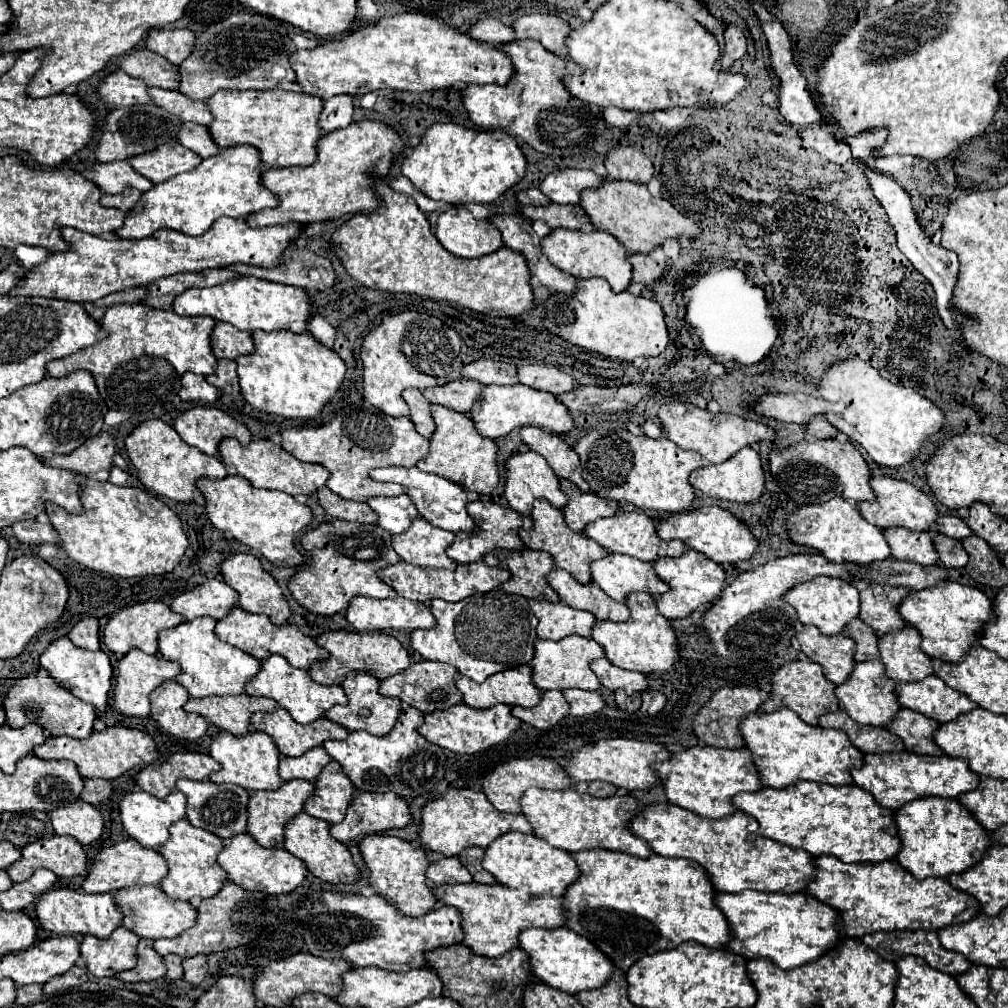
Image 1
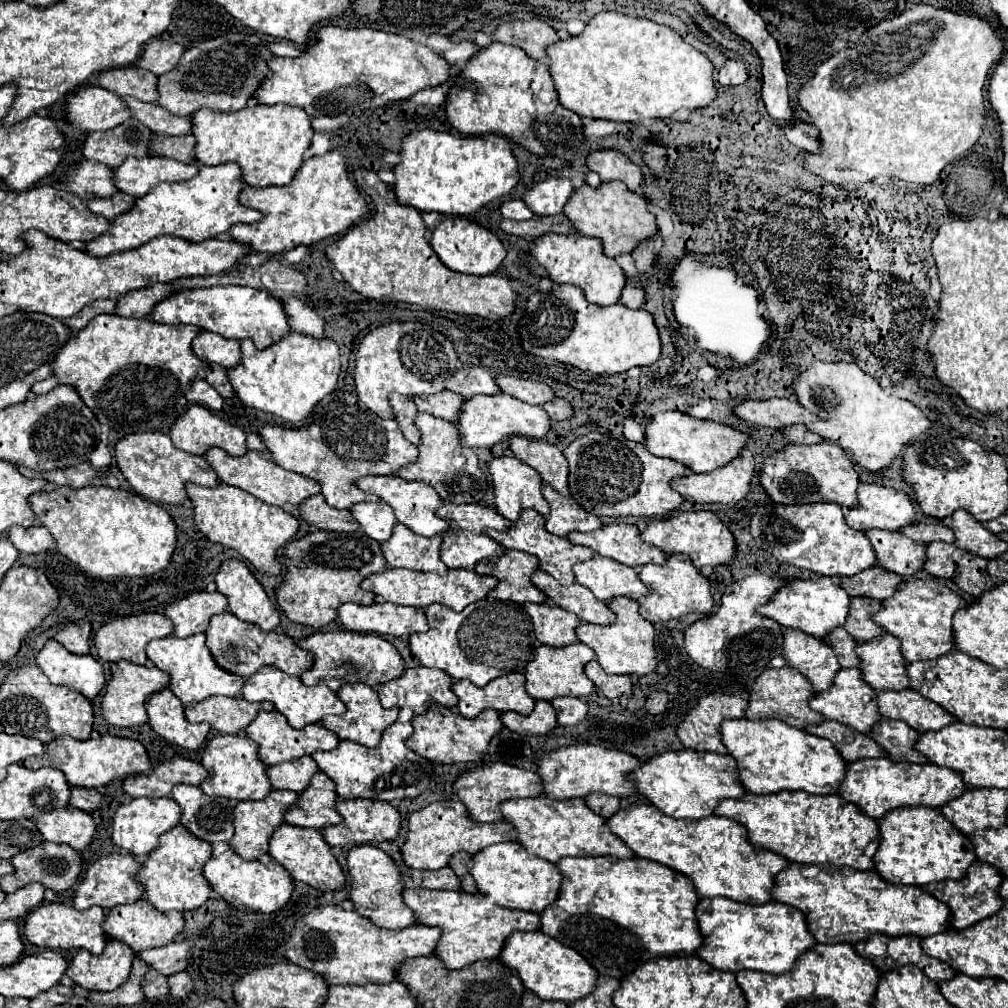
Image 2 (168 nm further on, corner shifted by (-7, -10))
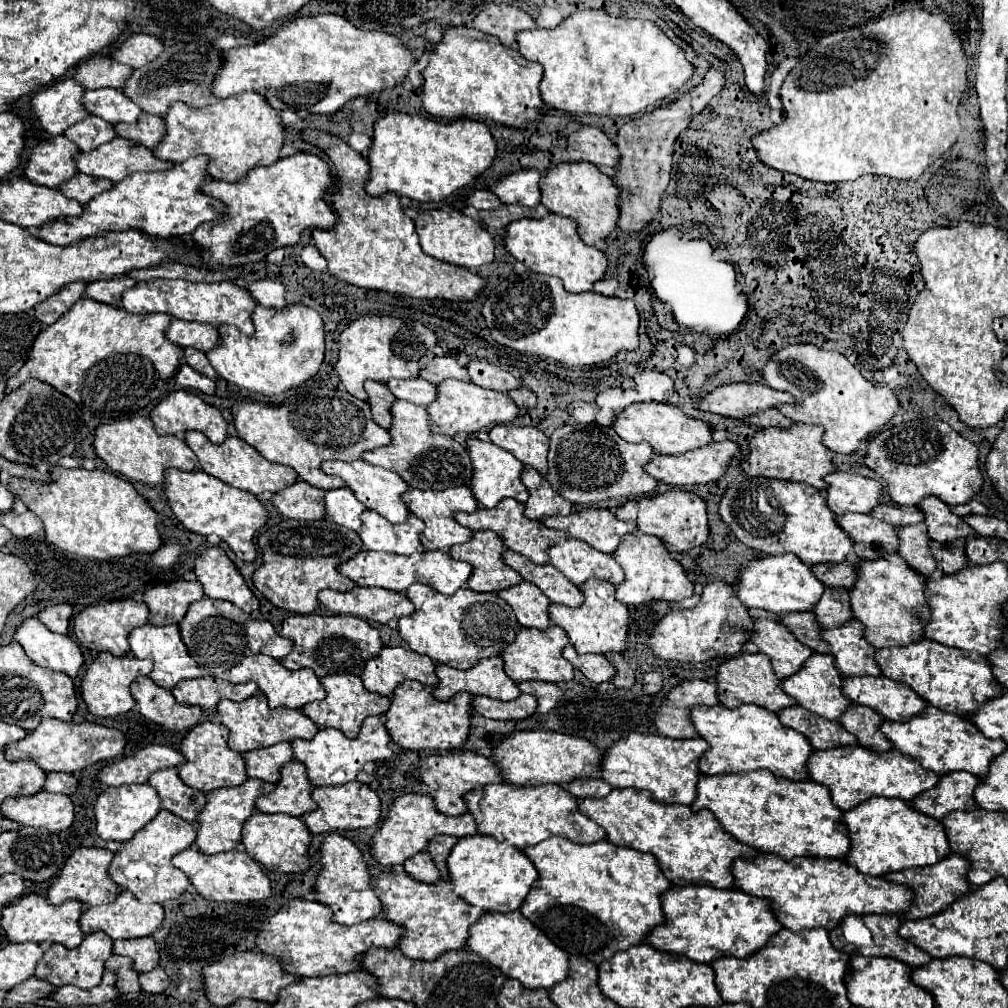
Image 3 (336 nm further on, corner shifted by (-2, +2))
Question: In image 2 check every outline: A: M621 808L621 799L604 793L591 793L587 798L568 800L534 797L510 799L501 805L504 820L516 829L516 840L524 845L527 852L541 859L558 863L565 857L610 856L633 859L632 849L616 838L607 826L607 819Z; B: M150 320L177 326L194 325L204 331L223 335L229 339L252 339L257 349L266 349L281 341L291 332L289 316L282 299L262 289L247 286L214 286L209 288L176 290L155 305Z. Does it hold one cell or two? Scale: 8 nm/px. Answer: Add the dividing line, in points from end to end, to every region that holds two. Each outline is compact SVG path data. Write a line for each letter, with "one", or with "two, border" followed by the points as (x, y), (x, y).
A: two, border (584, 798), (586, 804), (593, 811), (607, 818)
B: one

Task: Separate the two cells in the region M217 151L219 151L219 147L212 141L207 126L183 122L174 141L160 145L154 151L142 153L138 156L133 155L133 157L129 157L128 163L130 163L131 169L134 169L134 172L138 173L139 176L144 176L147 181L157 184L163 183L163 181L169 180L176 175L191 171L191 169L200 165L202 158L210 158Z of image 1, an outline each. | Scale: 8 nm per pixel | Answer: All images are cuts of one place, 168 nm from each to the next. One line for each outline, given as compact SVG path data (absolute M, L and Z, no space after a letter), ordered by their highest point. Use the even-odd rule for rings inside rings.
M183 122L175 141L202 158L210 158L219 151L218 145L214 144L208 133L208 127L198 123Z
M175 140L148 153L129 157L131 169L154 184L163 183L176 175L187 173L200 165L202 157Z

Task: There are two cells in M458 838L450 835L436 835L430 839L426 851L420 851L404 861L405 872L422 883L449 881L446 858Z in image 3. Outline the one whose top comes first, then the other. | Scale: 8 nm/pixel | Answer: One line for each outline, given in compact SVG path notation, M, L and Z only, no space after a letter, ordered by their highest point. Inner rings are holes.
M436 835L430 839L426 852L431 856L433 863L438 868L440 878L449 881L449 872L446 866L446 858L453 849L453 845L458 842L458 838L450 835Z
M420 851L412 858L406 859L403 865L408 875L422 883L432 884L441 880L438 868L433 863L430 854L426 851Z

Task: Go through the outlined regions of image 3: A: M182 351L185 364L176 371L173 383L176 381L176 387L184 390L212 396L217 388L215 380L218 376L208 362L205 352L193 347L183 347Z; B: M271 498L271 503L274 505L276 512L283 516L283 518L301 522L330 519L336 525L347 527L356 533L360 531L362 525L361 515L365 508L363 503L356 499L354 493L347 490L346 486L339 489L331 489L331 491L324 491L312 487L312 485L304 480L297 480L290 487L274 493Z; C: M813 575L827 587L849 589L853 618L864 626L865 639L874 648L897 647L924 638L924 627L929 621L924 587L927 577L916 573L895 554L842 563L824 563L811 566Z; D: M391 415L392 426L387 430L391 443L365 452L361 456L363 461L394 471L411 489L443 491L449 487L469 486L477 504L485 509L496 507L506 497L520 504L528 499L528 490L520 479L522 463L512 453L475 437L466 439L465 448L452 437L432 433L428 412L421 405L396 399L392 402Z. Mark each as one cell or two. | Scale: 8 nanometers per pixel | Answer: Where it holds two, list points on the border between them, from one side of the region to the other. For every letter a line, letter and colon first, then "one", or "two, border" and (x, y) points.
A: two, border (185, 364), (200, 372), (214, 380)
B: two, border (325, 491), (323, 494), (325, 518)
C: two, border (854, 561), (855, 580), (849, 588)
D: two, border (467, 448), (467, 454), (472, 467), (469, 485)

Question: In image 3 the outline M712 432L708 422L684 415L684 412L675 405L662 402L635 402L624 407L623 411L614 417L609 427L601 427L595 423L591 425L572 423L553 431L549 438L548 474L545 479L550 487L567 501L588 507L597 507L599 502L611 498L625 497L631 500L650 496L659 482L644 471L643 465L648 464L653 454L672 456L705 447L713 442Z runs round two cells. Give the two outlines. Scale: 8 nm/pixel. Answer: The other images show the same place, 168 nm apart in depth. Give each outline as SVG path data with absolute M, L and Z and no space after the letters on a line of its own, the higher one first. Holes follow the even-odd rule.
M658 402L632 403L612 421L616 434L628 443L648 443L653 447L653 454L672 456L685 453L713 442L712 428L708 422L692 419L675 405Z
M572 423L559 427L550 435L547 455L548 474L546 474L545 479L550 487L567 501L588 507L597 507L599 502L611 498L625 497L631 500L637 497L650 496L659 482L644 471L643 465L647 465L652 456L653 447L651 445L645 442L628 443L621 439L612 427L601 427L595 423L591 425Z

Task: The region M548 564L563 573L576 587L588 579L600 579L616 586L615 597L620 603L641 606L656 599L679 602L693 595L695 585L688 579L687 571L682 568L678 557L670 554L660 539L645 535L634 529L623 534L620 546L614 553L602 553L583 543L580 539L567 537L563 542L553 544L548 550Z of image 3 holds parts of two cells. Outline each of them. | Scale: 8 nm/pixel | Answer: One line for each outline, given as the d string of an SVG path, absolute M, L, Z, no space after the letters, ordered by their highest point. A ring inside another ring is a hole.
M634 529L623 534L620 546L612 553L613 559L624 571L624 581L616 586L615 597L620 603L641 606L656 599L668 602L679 602L693 595L695 585L688 579L687 571L682 568L678 557L670 554L660 539L653 535L645 535Z
M567 537L563 542L553 544L548 550L548 558L549 565L563 573L569 582L579 588L582 583L588 582L588 579L600 579L600 581L612 583L614 586L620 585L624 581L624 571L613 559L612 554L602 553L580 539Z

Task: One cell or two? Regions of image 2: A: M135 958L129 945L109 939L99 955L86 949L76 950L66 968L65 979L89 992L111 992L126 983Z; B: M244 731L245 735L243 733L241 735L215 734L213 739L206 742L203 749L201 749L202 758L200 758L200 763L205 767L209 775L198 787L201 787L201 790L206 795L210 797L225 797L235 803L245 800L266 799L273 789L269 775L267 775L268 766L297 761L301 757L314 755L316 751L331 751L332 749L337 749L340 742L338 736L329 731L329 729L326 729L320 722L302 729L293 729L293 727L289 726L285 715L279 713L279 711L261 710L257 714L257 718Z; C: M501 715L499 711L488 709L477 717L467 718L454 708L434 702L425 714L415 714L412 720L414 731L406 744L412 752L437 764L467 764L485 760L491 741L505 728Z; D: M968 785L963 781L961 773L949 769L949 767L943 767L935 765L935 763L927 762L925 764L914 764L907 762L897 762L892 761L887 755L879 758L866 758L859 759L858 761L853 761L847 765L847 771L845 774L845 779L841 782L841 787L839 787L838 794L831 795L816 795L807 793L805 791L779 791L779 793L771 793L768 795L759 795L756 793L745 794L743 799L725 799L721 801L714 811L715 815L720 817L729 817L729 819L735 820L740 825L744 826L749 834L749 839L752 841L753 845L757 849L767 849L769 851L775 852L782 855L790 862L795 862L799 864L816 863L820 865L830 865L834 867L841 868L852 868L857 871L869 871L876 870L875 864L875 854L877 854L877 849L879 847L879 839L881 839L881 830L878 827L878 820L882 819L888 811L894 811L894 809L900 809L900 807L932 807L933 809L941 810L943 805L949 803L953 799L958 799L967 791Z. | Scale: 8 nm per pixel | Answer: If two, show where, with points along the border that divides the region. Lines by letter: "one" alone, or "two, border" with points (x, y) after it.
A: one
B: two, border (245, 734), (257, 747), (260, 759), (268, 765)
C: one
D: two, border (838, 793), (844, 800), (852, 802), (867, 815), (877, 820)

